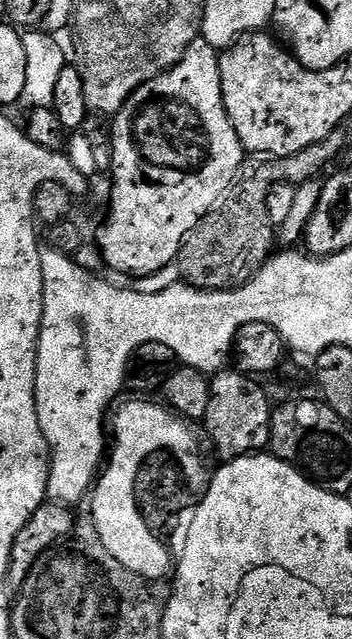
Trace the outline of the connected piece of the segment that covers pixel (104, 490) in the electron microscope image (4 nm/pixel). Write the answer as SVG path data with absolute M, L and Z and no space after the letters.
M149 399L129 400L133 401L127 402L118 411L117 418L111 421L111 452L91 493L93 525L97 528L98 539L101 540L100 548L106 549L115 560L123 563L123 567L133 573L146 579L154 579L153 577L161 577L165 572L170 572L170 550L163 543L153 541L153 530L141 525L141 517L137 517L137 509L133 509L133 473L137 473L137 461L141 461L145 453L157 449L157 446L170 446L177 454L181 454L181 461L187 463L188 470L198 479L204 478L206 473L201 466L201 457L197 454L197 445L189 434L190 426L180 416L174 415L160 404L152 405L149 402L152 400Z

